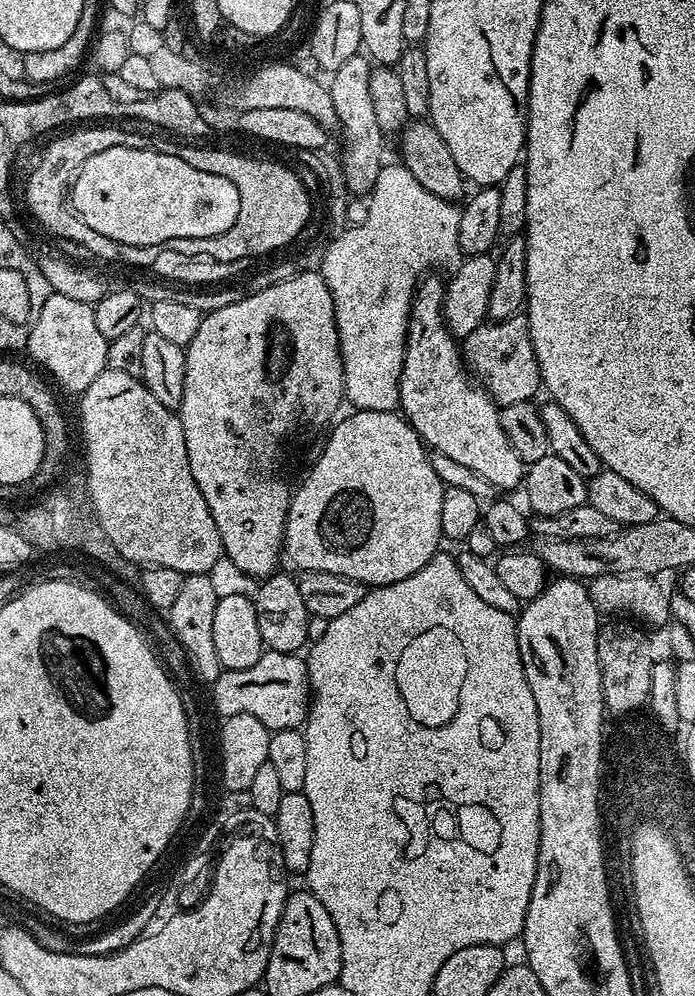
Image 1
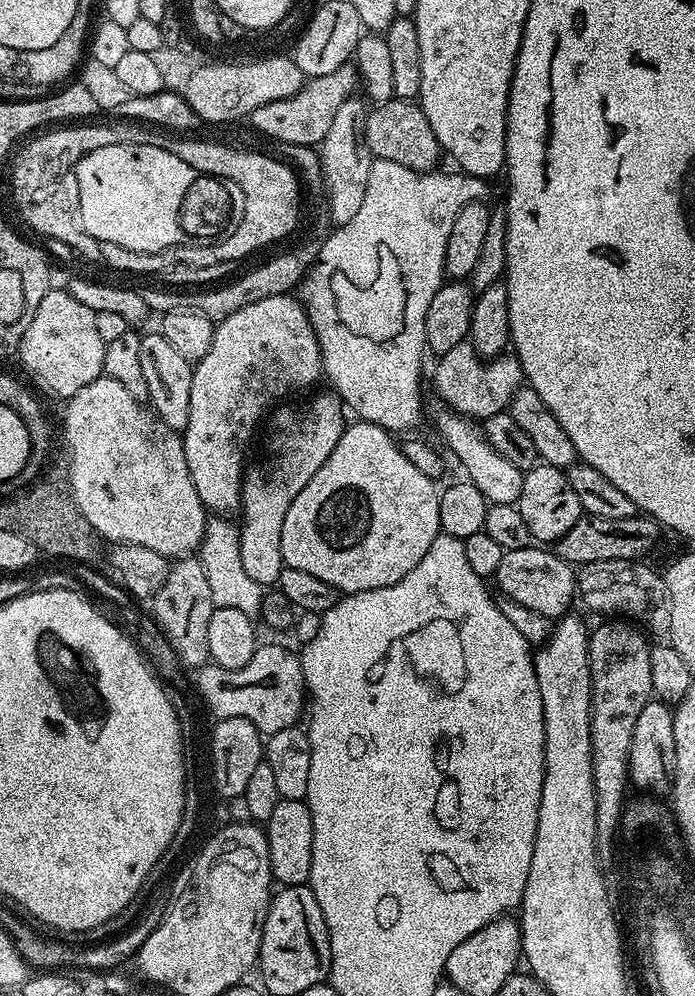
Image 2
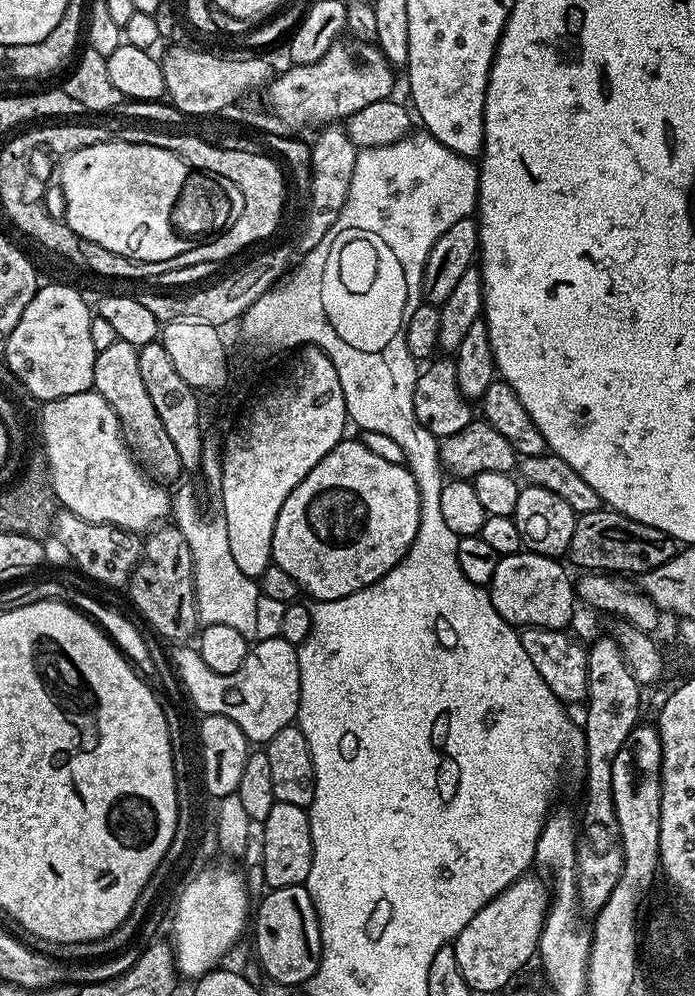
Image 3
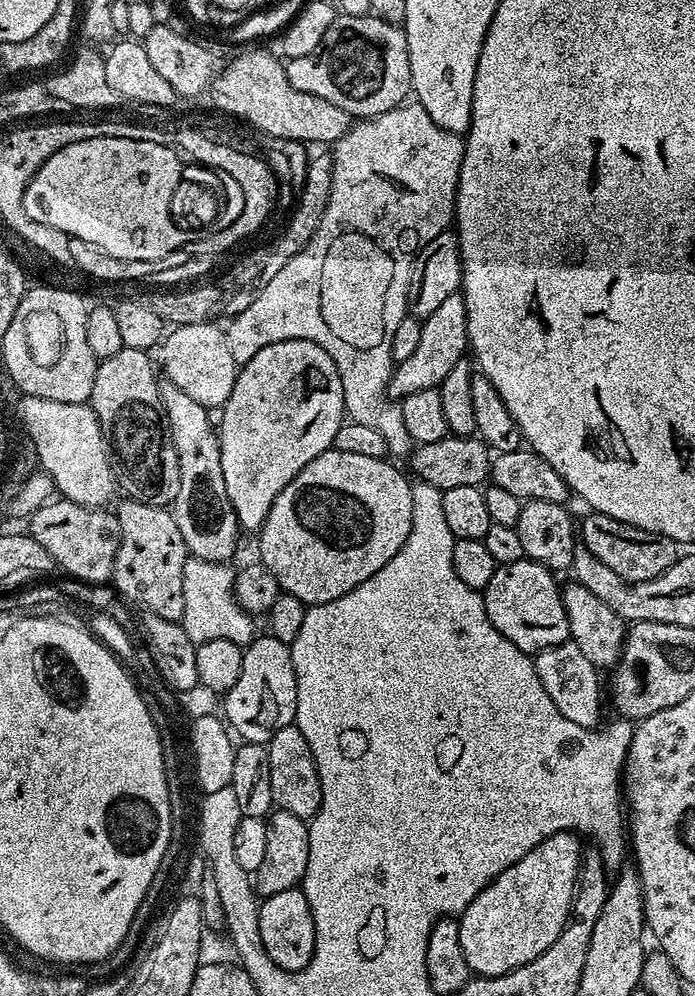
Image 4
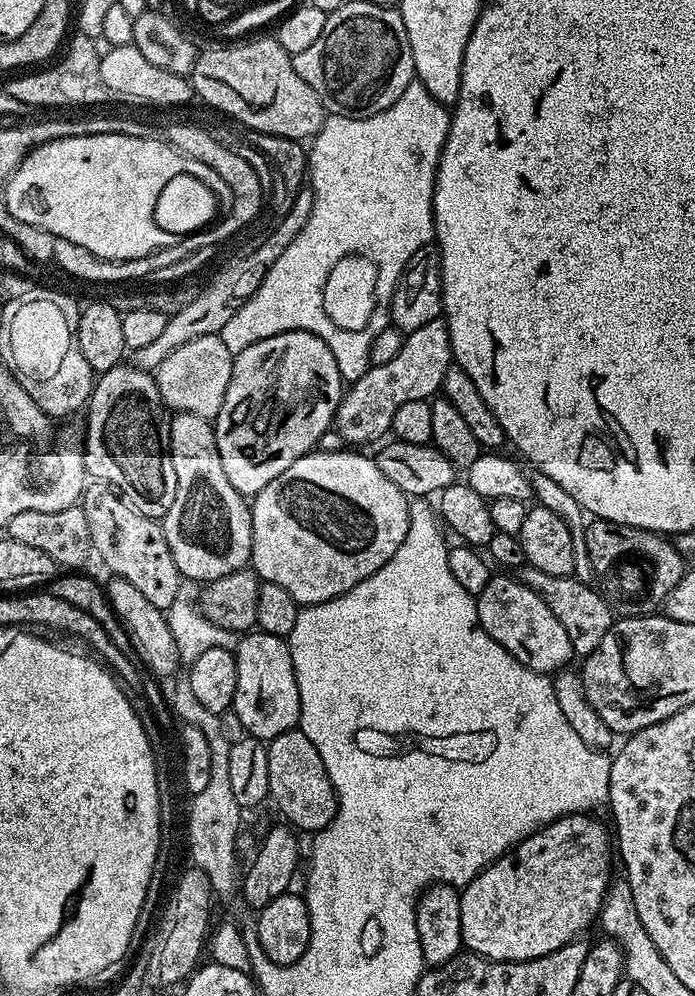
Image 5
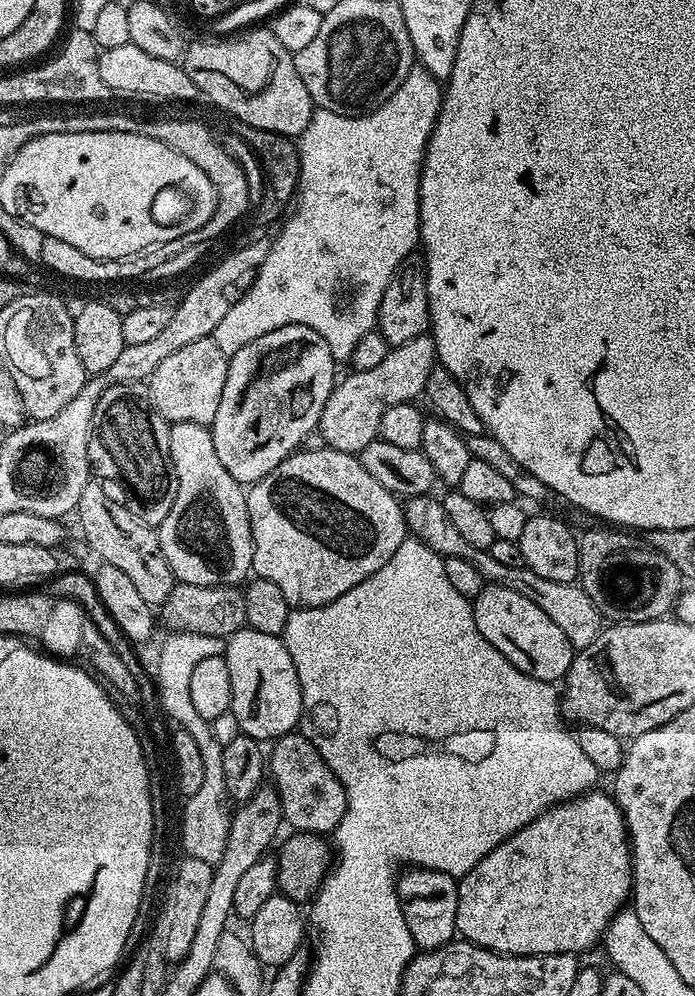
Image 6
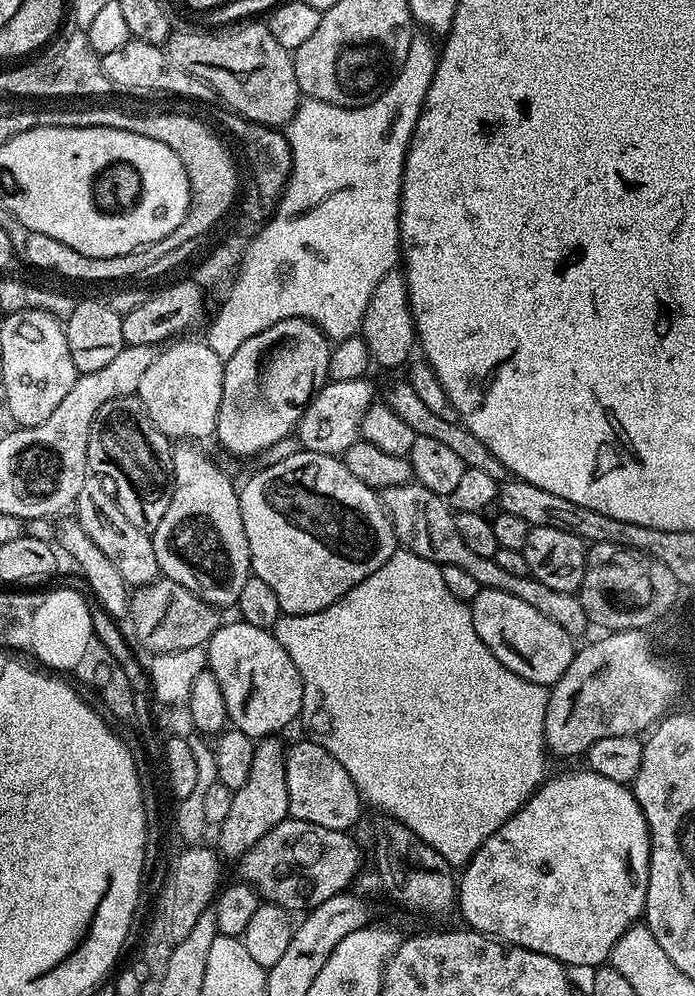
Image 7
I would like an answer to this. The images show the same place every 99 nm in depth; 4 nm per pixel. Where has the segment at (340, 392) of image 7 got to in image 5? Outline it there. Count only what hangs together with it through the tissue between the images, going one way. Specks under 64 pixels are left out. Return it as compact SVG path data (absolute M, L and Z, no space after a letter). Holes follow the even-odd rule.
M437 318L431 320L430 322L426 322L426 326L422 326L418 330L414 330L413 332L407 333L404 338L404 345L402 346L402 350L398 350L398 354L394 354L394 358L390 358L390 362L384 363L383 366L371 366L368 369L366 374L362 374L362 378L358 378L357 380L351 381L350 387L352 388L343 393L340 398L340 404L336 407L336 418L334 421L335 431L340 433L341 441L350 443L352 446L360 446L356 444L372 444L375 440L383 441L385 437L389 435L392 431L392 419L394 418L395 412L398 410L398 406L403 406L406 402L418 402L419 400L431 401L433 397L437 395L442 389L442 378L446 378L446 370L448 368L453 367L454 361L452 358L452 347L450 346L450 334L448 333L448 326L444 323L443 319Z

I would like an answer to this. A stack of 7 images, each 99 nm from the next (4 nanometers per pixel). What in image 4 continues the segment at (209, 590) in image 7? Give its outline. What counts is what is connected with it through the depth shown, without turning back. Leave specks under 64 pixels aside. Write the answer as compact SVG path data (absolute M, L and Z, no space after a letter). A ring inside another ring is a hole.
M161 379L159 385L168 433L172 436L174 450L178 454L180 485L171 514L178 522L182 542L188 547L189 553L199 560L209 560L215 564L231 561L231 556L236 552L236 539L242 536L242 529L234 514L234 506L230 506L230 494L226 494L220 437L214 427L213 417L211 420L208 417L211 416L209 409L178 390L174 382Z

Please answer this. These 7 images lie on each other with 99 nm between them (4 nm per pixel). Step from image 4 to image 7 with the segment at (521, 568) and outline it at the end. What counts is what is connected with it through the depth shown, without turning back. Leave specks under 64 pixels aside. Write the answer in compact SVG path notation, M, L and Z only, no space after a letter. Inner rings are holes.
M481 588L470 602L470 612L471 608L470 622L476 637L482 638L490 654L494 654L502 666L530 682L545 686L556 684L558 678L566 674L566 666L570 666L574 655L574 640L562 626L558 626L558 622L550 622L546 614L538 614L538 610L522 602L522 598L493 588Z

